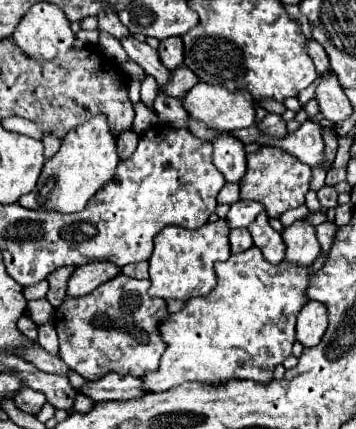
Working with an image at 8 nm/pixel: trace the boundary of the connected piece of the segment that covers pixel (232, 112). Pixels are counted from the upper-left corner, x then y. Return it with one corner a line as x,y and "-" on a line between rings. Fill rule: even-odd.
196,84
182,100
186,112
214,130
236,130
254,124
256,102
248,92
230,92
214,84

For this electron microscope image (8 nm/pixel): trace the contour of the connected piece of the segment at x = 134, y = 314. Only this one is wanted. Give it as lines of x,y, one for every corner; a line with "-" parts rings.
120,274
108,280
106,284
98,286
88,296
80,296
80,298
68,296
54,314
54,322
60,338
60,358
86,380
98,380
108,372
144,376
146,372
156,370
160,356
164,352
164,342
158,334
158,324
168,316
168,310
164,300
152,298
148,294
148,286
150,280
136,280

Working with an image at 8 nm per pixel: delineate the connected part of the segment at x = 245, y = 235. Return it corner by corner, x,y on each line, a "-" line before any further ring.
244,228
244,230
230,230
230,246
232,246
232,252
234,252
234,254
244,252
244,250
248,250
250,246
254,246
248,228

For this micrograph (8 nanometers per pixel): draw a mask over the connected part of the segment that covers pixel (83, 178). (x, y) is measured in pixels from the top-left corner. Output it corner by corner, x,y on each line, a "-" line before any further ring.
96,116
90,122
84,122
76,126
74,132
68,132
62,140
60,150
46,160
44,170
40,174
40,180
32,194
26,194
20,198
20,206
24,208
38,208
38,210
52,210
60,214
80,212
88,204
88,200
114,176
118,164
116,154
116,138
112,138
106,116

